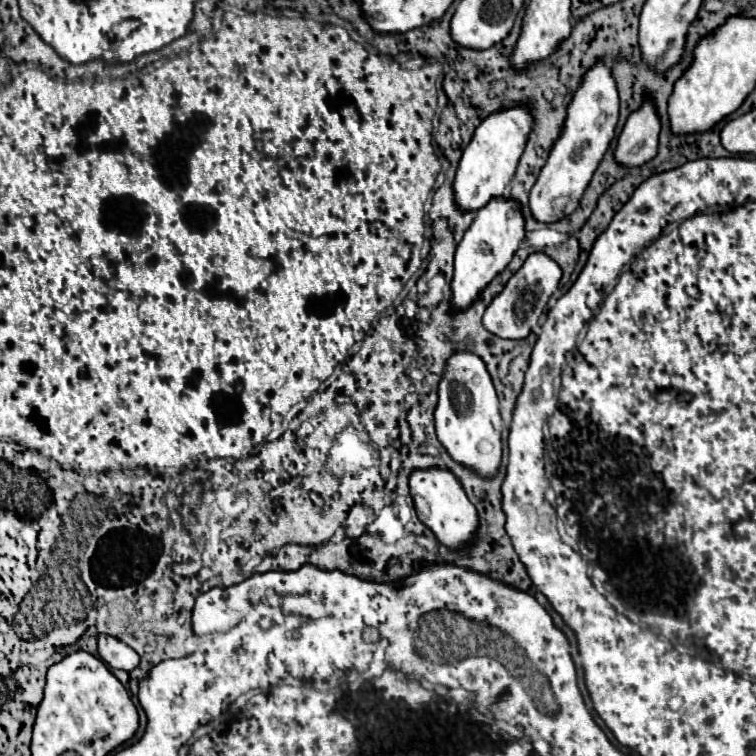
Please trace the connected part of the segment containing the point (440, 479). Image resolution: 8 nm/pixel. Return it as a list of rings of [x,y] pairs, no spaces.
[[[414,470],[414,474],[410,476],[410,492],[420,522],[434,532],[440,544],[450,550],[462,550],[472,544],[480,526],[478,512],[466,498],[462,486],[458,486],[454,474],[450,474],[448,470]]]

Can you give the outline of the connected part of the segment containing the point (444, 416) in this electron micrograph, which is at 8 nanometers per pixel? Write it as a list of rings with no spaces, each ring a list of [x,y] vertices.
[[[454,354],[446,366],[446,374],[440,382],[440,400],[436,408],[436,434],[442,446],[448,450],[454,462],[470,468],[480,478],[492,478],[496,476],[502,460],[502,418],[498,408],[498,396],[492,386],[490,374],[484,366],[484,362],[476,354]]]

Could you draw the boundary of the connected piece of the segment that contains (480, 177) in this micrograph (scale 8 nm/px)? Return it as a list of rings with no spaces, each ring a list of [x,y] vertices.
[[[514,106],[498,114],[490,114],[486,120],[482,120],[482,124],[476,128],[472,142],[466,146],[456,172],[454,202],[458,210],[478,212],[492,198],[504,194],[504,188],[510,184],[516,172],[518,158],[522,156],[530,130],[532,130],[532,114],[526,106]]]

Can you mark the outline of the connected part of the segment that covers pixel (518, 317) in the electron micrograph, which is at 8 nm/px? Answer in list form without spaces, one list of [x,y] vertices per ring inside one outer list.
[[[536,252],[528,256],[524,266],[510,278],[510,282],[504,286],[504,290],[492,300],[492,304],[484,312],[484,328],[504,340],[522,340],[526,338],[532,328],[538,324],[538,318],[548,302],[548,298],[554,294],[560,282],[560,266],[548,258],[542,252]]]

